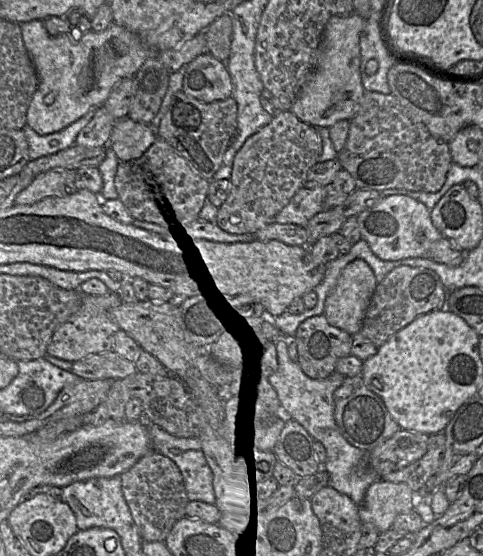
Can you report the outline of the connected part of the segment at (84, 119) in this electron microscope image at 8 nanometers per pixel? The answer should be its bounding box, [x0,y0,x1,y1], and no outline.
[23,107,97,160]

